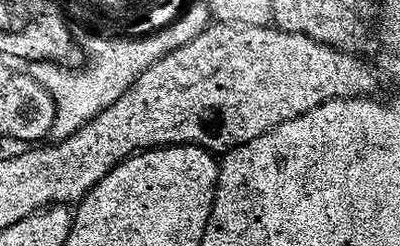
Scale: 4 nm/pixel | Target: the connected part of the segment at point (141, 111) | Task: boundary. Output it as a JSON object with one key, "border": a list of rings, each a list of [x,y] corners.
{"border":[[[211,24],[205,33],[192,39],[192,43],[172,50],[167,57],[161,57],[155,65],[148,67],[148,71],[144,71],[144,75],[140,75],[138,82],[123,97],[116,99],[116,103],[112,107],[108,107],[103,113],[96,115],[80,131],[54,143],[58,145],[43,144],[41,147],[34,147],[34,181],[44,181],[44,201],[47,201],[44,203],[44,209],[81,202],[82,198],[89,195],[91,189],[96,188],[117,165],[145,150],[161,149],[168,145],[201,145],[211,151],[219,151],[218,149],[229,151],[240,145],[247,145],[252,139],[260,139],[260,135],[264,135],[328,101],[334,101],[337,97],[362,97],[373,94],[375,92],[373,89],[378,85],[377,75],[360,58],[353,57],[352,54],[346,52],[350,51],[326,45],[325,42],[318,41],[305,33],[286,33],[285,30],[271,27],[269,24]]]}

